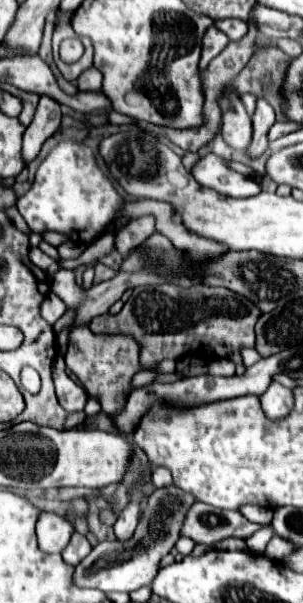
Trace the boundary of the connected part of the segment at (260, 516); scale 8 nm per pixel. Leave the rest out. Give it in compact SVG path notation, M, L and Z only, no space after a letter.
M241 505L239 507L239 513L245 515L245 519L253 521L253 523L271 523L271 517L273 517L273 511L271 509L265 509L265 507L257 507L257 505Z

